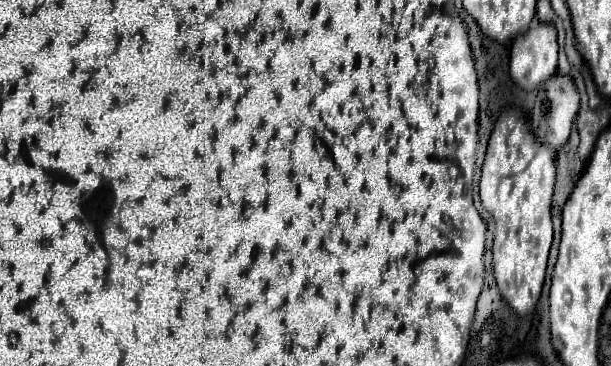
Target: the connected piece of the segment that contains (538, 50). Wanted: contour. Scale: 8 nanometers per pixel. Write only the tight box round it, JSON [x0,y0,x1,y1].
[510,22,558,92]

